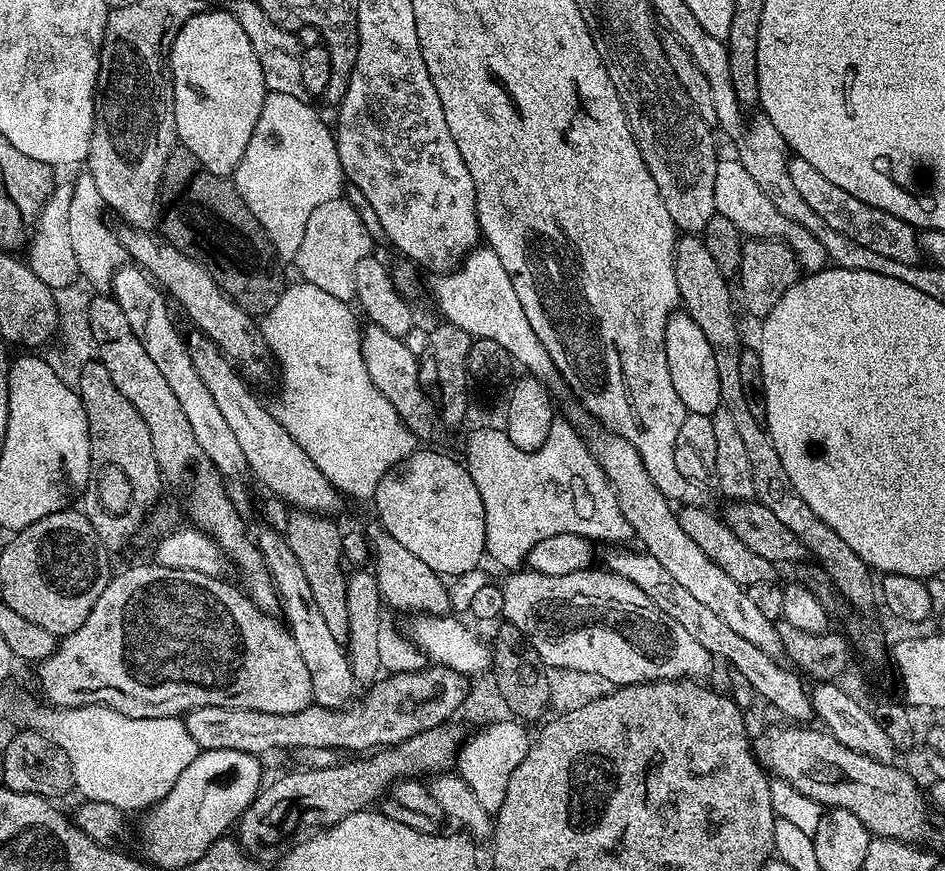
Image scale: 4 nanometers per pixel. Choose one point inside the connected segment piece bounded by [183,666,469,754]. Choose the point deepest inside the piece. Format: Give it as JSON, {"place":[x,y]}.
{"place":[406,703]}

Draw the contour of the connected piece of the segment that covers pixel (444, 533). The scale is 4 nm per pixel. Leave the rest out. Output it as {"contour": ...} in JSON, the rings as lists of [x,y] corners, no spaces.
{"contour":[[[415,450],[382,475],[374,497],[375,519],[380,527],[386,529],[397,542],[402,542],[402,546],[411,550],[421,562],[426,562],[426,566],[430,566],[430,570],[434,570],[441,578],[464,576],[467,572],[474,571],[479,566],[480,559],[483,561],[486,556],[482,494],[478,494],[478,486],[474,486],[474,478],[470,478],[467,467],[457,460],[444,452]]]}

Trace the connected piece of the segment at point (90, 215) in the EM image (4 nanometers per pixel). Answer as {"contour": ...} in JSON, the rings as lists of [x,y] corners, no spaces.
{"contour":[[[80,174],[70,205],[70,243],[80,267],[81,277],[88,279],[96,290],[111,289],[112,275],[126,260],[124,241],[104,225],[104,212],[106,213],[106,205],[98,194],[98,186],[94,186],[94,178]]]}

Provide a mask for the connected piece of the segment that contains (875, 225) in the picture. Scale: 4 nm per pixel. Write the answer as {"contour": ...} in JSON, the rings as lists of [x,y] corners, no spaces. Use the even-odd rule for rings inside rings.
{"contour":[[[793,155],[788,161],[790,182],[794,182],[794,190],[802,194],[803,200],[818,214],[818,218],[825,220],[829,226],[834,226],[846,238],[854,238],[858,246],[866,246],[866,250],[874,250],[874,254],[882,254],[882,258],[890,258],[894,262],[915,264],[921,259],[920,242],[917,229],[907,224],[902,218],[894,218],[894,214],[886,214],[886,210],[878,210],[874,206],[866,206],[854,194],[846,194],[834,182],[822,178],[806,158]]]}

